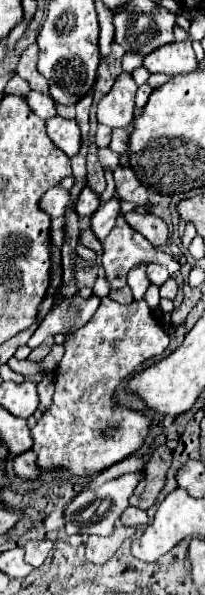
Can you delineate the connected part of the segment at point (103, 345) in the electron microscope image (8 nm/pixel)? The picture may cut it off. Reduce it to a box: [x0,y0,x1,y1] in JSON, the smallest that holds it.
[31,296,169,476]

